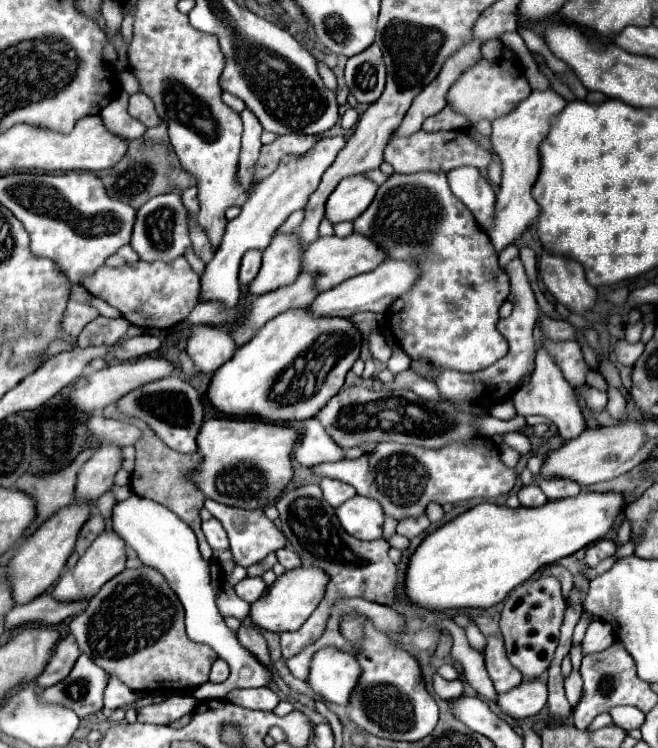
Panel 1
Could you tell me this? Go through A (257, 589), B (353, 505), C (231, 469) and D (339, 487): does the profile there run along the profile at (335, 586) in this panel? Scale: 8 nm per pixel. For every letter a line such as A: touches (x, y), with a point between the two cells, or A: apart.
A: apart
B: touches (348, 533)
C: touches (280, 495)
D: touches (323, 496)

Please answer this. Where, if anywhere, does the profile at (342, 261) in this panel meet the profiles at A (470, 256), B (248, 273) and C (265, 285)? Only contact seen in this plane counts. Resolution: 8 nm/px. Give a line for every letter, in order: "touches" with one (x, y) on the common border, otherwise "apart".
A: touches (375, 242)
B: apart
C: touches (301, 259)

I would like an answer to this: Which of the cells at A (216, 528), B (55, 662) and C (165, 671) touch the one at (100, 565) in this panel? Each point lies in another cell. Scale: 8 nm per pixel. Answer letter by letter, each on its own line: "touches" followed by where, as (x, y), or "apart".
A: apart
B: apart
C: touches (108, 581)

